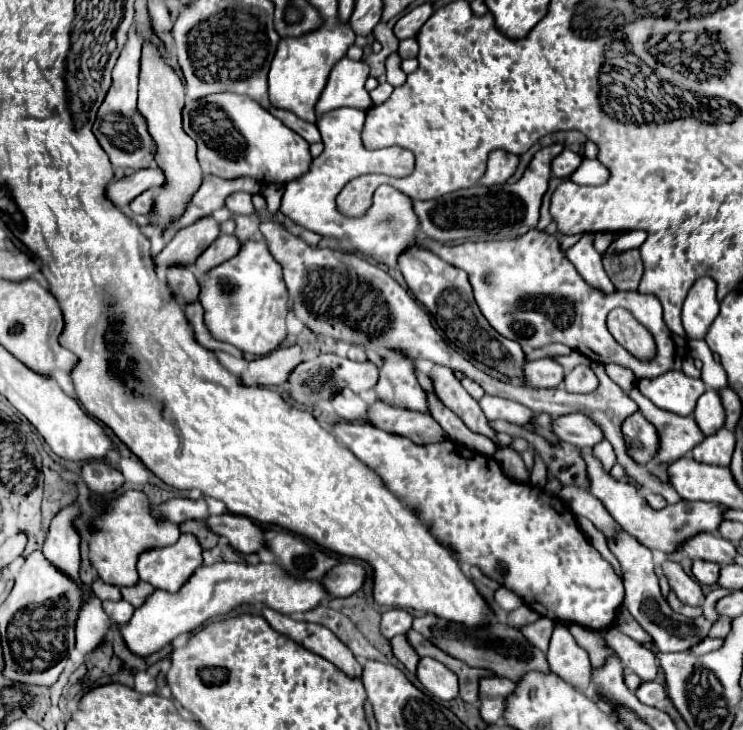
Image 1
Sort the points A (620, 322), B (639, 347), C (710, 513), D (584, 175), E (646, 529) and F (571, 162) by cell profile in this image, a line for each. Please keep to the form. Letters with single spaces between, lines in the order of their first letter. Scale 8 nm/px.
A B
C E
D
F

